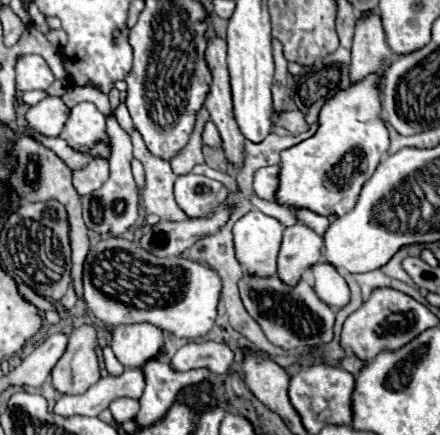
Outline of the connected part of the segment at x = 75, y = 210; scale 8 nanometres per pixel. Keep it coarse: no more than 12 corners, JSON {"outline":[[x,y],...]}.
{"outline":[[19,136],[11,184],[21,200],[65,204],[77,296],[89,250],[71,170],[47,146]]}

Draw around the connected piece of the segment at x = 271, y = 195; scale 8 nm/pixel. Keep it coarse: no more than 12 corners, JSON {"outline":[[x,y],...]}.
{"outline":[[277,166],[259,168],[253,190],[259,198],[275,200]]}

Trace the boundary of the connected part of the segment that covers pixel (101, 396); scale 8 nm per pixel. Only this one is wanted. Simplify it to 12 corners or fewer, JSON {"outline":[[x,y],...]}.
{"outline":[[141,370],[105,376],[85,394],[61,396],[57,416],[99,416],[111,400],[139,398]]}

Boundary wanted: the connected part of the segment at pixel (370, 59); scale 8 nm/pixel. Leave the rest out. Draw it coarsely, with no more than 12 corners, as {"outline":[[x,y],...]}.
{"outline":[[381,16],[355,24],[351,82],[393,60]]}

